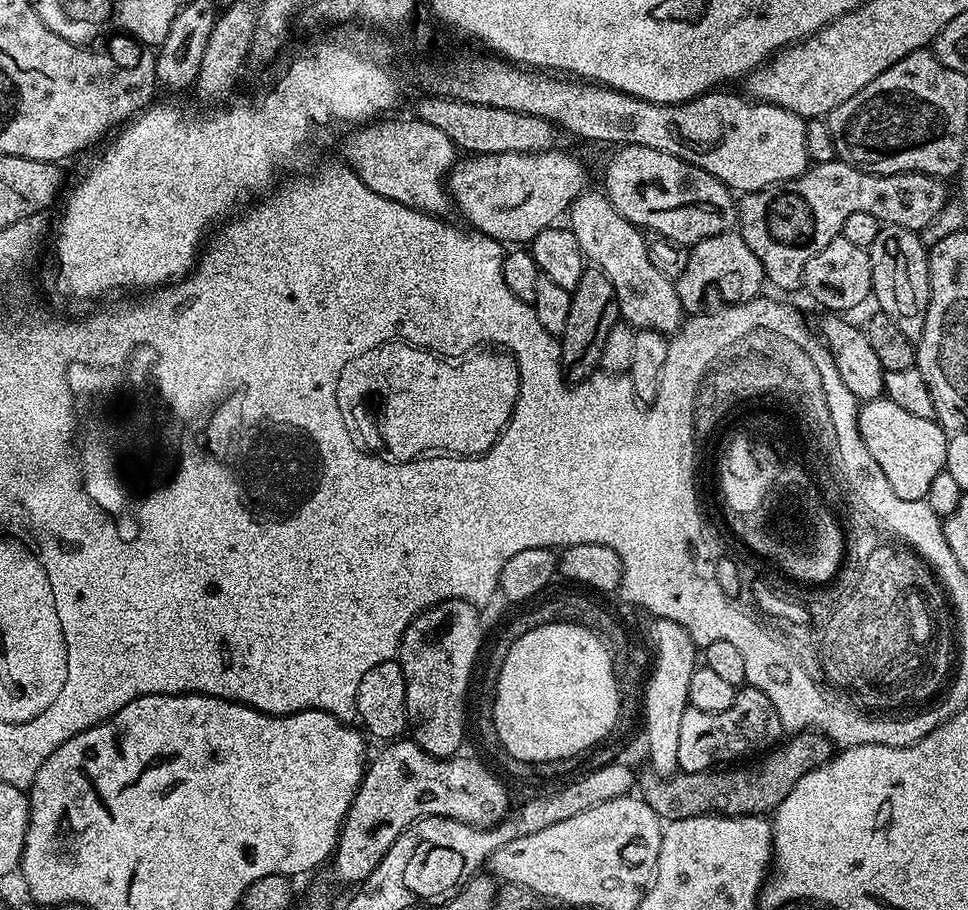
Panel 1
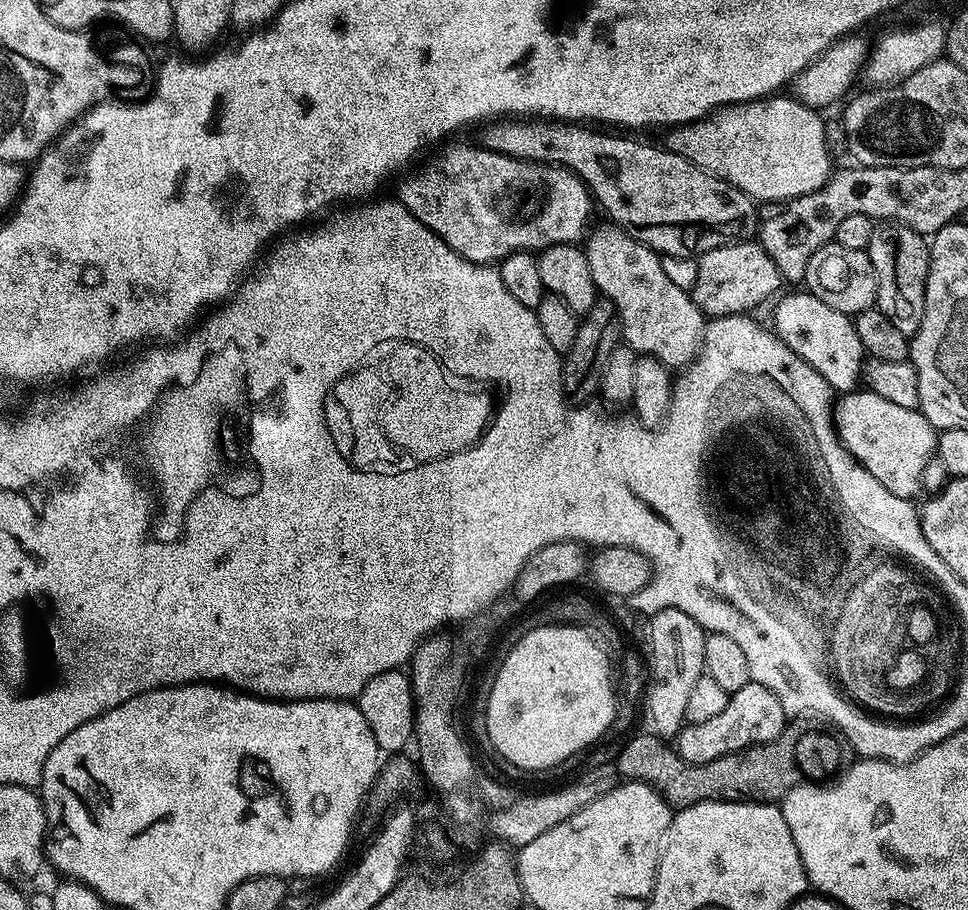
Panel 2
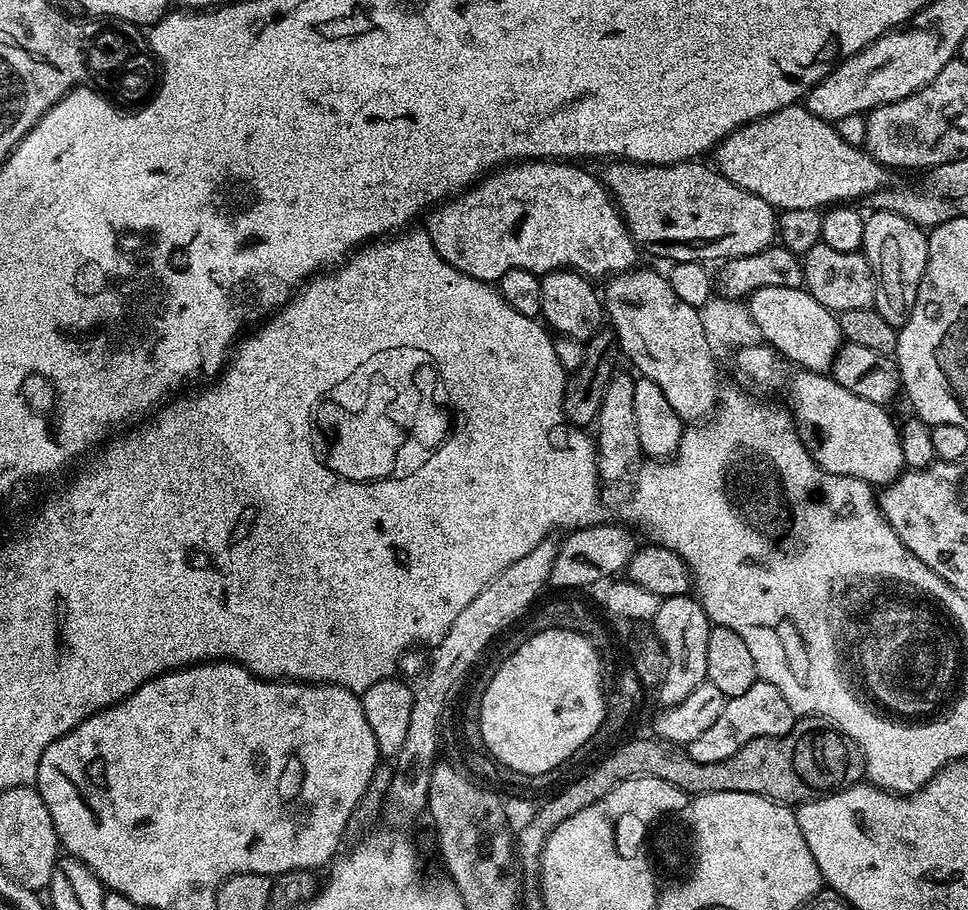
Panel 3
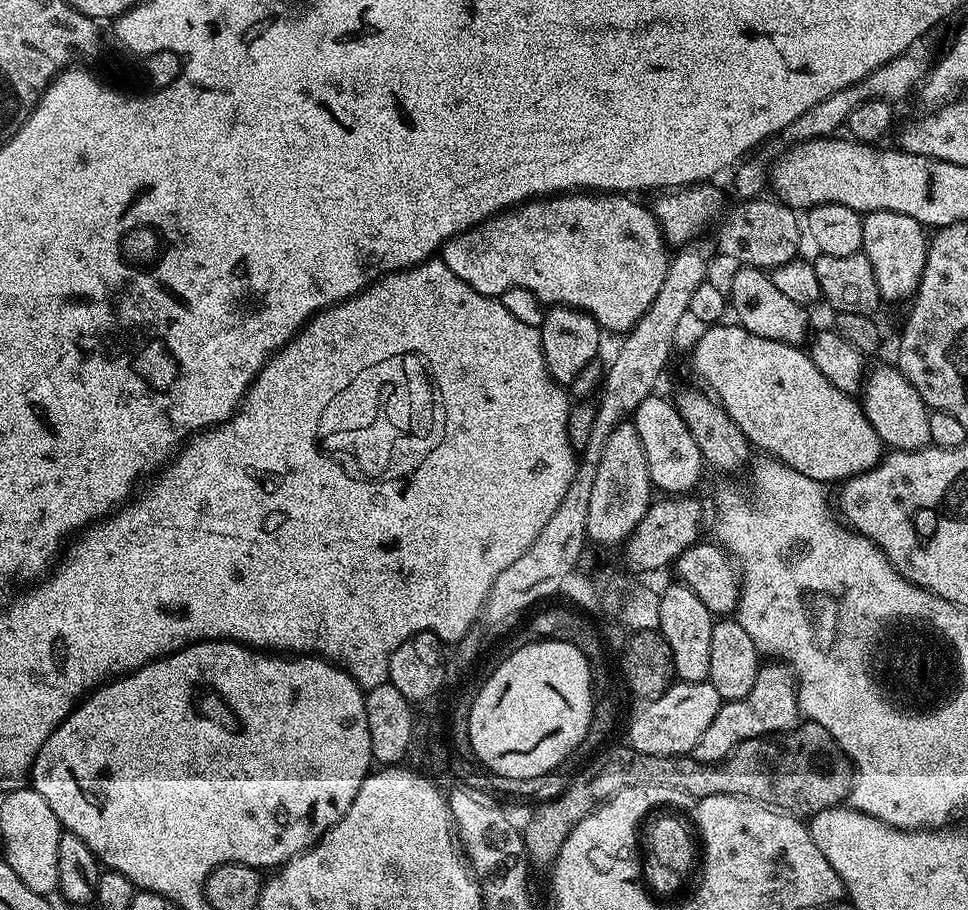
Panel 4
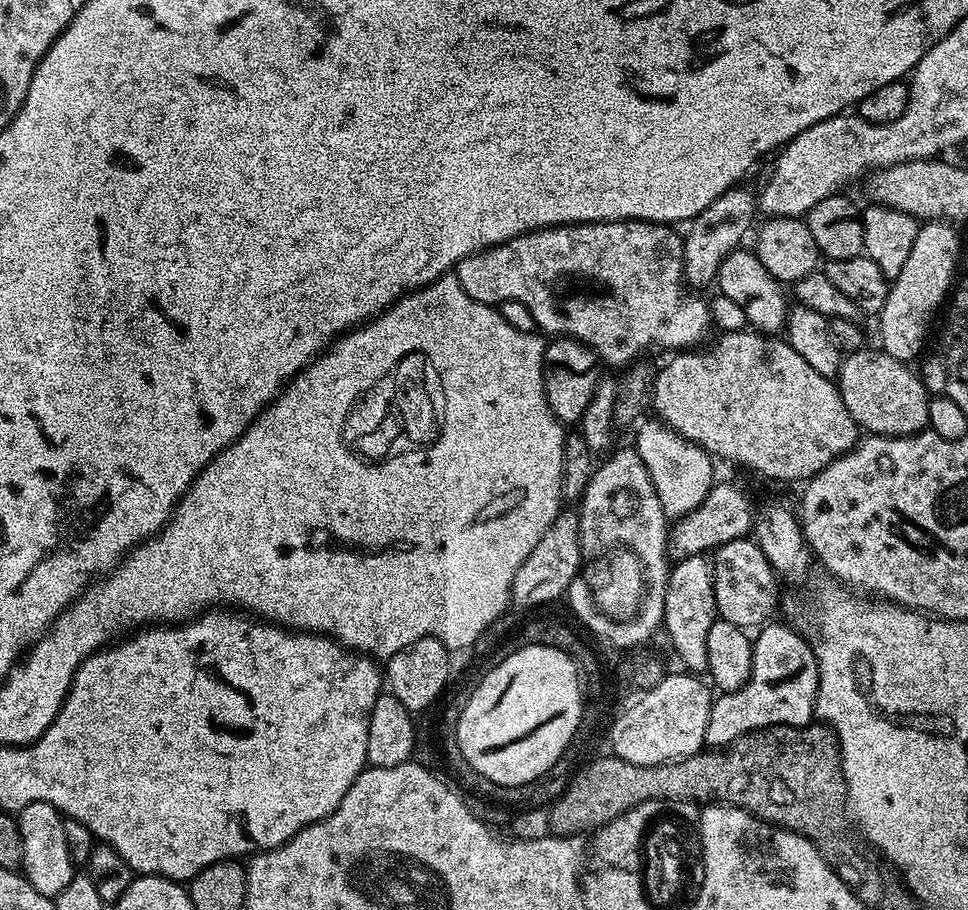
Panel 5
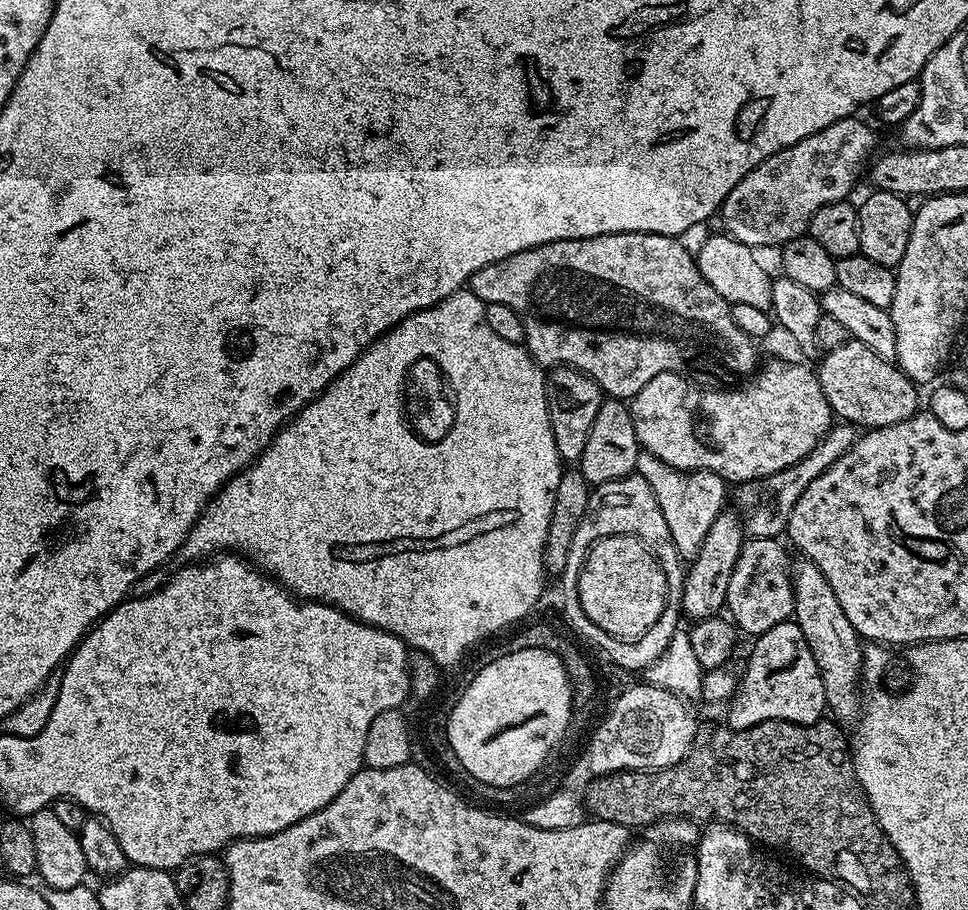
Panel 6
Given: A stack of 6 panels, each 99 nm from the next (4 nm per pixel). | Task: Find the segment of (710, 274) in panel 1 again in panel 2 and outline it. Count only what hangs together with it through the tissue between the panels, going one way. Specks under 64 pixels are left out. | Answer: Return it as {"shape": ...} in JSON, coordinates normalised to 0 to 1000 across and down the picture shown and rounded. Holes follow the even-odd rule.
{"shape":[[[765,264],[762,268],[742,270],[726,277],[719,286],[719,291],[721,310],[717,310],[713,324],[731,349],[780,344],[778,342],[784,334],[791,333],[793,329],[796,331],[807,320],[808,304],[804,292],[800,292],[800,284],[791,279],[784,266]]]}

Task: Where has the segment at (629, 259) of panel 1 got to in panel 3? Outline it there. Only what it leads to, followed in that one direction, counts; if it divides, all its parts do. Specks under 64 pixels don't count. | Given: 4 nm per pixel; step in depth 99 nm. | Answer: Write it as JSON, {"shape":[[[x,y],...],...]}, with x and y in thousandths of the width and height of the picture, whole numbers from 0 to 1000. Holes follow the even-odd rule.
{"shape":[[[658,292],[648,299],[637,299],[627,312],[622,329],[639,386],[649,390],[650,398],[664,416],[676,420],[688,433],[702,462],[730,463],[741,452],[746,431],[740,427],[740,391],[730,379],[722,342],[717,336],[709,336],[696,323],[689,302],[682,300],[681,303],[674,295]]]}

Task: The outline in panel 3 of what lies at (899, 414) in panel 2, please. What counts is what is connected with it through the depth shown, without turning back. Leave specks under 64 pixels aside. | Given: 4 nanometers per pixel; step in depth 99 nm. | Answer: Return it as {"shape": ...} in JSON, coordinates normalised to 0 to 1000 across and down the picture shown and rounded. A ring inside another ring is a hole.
{"shape":[[[819,408],[818,448],[820,469],[831,492],[850,519],[886,525],[902,534],[916,534],[935,518],[931,471],[912,444],[895,442],[866,424],[849,409]],[[909,532],[909,533],[908,533]]]}

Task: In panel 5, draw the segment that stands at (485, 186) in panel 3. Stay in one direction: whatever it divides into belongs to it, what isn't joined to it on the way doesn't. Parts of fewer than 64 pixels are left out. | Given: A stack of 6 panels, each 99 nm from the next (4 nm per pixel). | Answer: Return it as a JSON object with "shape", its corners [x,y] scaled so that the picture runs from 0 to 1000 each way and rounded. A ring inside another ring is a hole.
{"shape":[[[627,242],[621,246],[579,246],[575,251],[556,251],[552,255],[540,255],[537,259],[532,259],[530,264],[525,264],[521,268],[511,268],[508,273],[502,273],[499,277],[493,277],[491,281],[482,281],[471,291],[469,302],[473,305],[477,319],[481,319],[481,323],[486,323],[486,327],[509,336],[515,336],[524,330],[539,332],[539,336],[543,336],[543,341],[548,341],[555,362],[563,370],[599,374],[606,382],[611,382],[627,403],[629,400],[632,404],[642,403],[640,405],[644,405],[646,402],[660,397],[662,395],[660,391],[668,382],[715,385],[720,380],[726,379],[732,373],[731,365],[733,366],[736,360],[736,351],[731,344],[731,330],[727,327],[722,330],[721,326],[714,325],[713,322],[715,321],[709,315],[707,305],[707,265],[704,256],[700,257],[698,255],[701,254],[697,249],[689,246],[667,244],[666,242]]]}

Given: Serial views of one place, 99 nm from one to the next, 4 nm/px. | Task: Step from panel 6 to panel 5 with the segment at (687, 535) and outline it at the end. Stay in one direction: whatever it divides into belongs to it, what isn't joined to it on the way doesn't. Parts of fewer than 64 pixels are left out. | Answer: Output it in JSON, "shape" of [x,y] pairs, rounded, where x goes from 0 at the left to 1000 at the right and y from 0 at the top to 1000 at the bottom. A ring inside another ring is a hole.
{"shape":[[[673,460],[658,473],[655,491],[671,521],[671,530],[676,530],[676,538],[680,543],[680,552],[684,552],[686,566],[701,569],[725,556],[725,552],[730,547],[738,531],[738,505],[723,489],[707,484],[695,470],[681,460]]]}

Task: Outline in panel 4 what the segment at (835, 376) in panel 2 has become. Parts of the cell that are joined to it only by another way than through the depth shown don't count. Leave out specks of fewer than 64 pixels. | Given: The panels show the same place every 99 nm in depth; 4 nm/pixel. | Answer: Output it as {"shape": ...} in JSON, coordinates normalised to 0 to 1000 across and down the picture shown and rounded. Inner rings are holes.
{"shape":[[[767,292],[758,301],[754,338],[757,344],[760,342],[759,355],[775,363],[775,367],[783,367],[783,371],[795,371],[800,376],[812,376],[823,380],[830,379],[836,373],[836,340],[824,332],[816,332],[816,327],[812,327],[812,323],[808,323],[808,319],[800,314],[792,298]]]}

